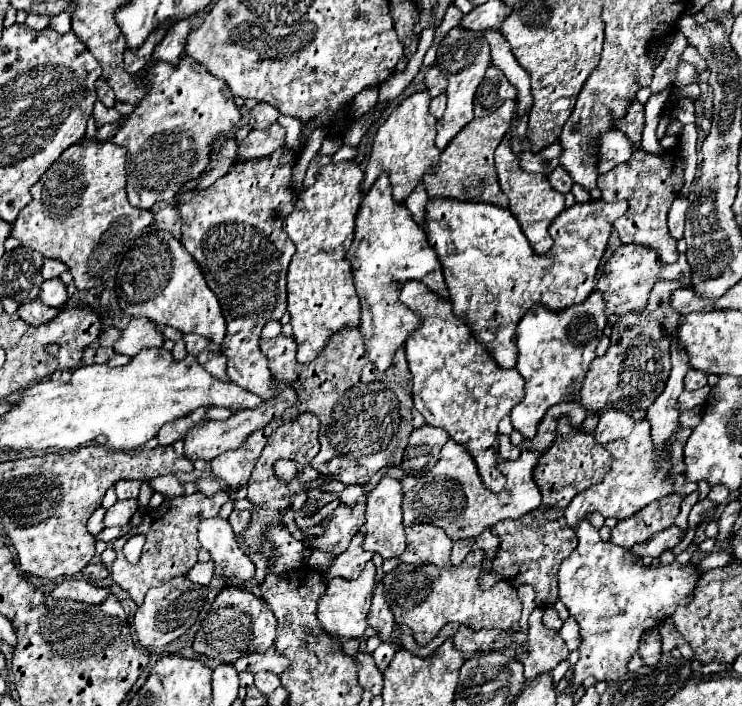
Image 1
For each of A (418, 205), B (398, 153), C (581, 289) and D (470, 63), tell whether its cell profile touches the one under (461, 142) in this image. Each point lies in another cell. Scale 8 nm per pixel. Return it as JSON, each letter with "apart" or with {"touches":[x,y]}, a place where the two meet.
{"A":{"touches":[425,190]},"B":{"touches":[433,171]},"C":{"touches":[469,201]},"D":{"touches":[457,134]}}

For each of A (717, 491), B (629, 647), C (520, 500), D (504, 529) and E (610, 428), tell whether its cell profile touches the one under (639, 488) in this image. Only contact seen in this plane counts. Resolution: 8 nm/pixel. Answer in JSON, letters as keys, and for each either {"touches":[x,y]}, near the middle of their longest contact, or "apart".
{"A":"apart","B":{"touches":[578,522]},"C":"apart","D":{"touches":[587,488]},"E":{"touches":[622,438]}}

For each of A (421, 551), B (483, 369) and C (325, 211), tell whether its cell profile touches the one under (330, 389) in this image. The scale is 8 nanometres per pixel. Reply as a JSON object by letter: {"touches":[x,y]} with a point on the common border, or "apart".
{"A":"apart","B":{"touches":[411,376]},"C":{"touches":[322,350]}}

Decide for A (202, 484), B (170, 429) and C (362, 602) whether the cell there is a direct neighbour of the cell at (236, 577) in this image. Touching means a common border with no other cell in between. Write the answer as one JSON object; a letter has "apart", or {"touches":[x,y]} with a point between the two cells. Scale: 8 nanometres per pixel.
{"A":"apart","B":"apart","C":"apart"}

